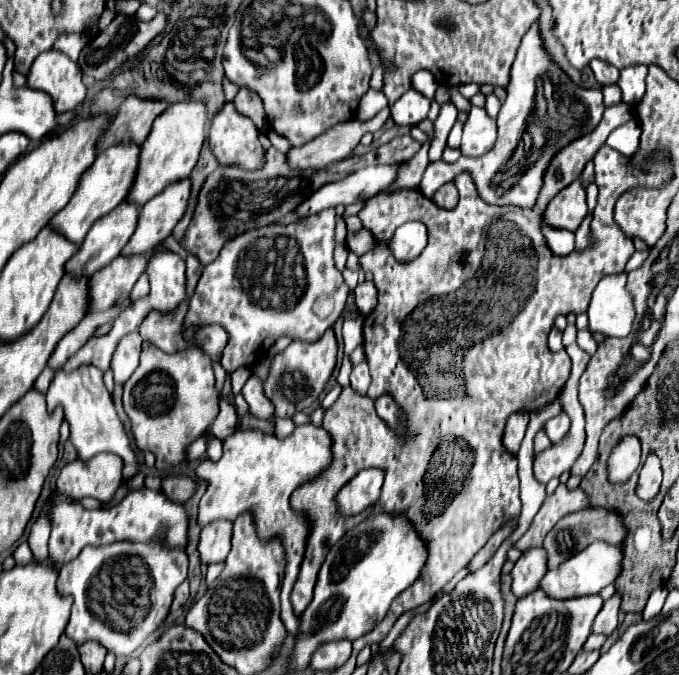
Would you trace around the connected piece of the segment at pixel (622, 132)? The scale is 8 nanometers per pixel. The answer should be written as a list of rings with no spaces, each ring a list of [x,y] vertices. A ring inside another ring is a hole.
[[[631,119],[611,131],[607,137],[607,145],[617,149],[623,155],[633,155],[639,149],[639,137],[641,137],[641,125],[637,119]]]

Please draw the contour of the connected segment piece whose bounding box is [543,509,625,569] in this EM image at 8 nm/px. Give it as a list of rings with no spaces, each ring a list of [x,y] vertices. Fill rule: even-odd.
[[[583,509],[565,515],[545,537],[543,549],[547,551],[547,565],[549,569],[557,569],[565,559],[573,557],[581,549],[585,549],[593,541],[607,541],[611,545],[619,545],[625,537],[625,529],[621,525],[621,517],[609,509]]]

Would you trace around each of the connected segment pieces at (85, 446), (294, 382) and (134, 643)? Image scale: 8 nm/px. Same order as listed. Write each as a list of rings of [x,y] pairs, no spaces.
[[[85,363],[69,373],[65,371],[65,367],[59,367],[47,389],[47,409],[55,411],[55,407],[63,407],[65,419],[71,427],[69,439],[75,445],[79,459],[87,461],[99,453],[115,453],[125,461],[125,481],[139,471],[135,453],[129,447],[129,437],[125,433],[121,419],[117,417],[117,411],[113,407],[109,391],[105,389],[103,373],[99,371],[99,367]]]
[[[333,327],[325,331],[325,335],[317,343],[297,343],[293,341],[283,353],[279,353],[273,361],[273,371],[265,381],[265,395],[275,405],[277,417],[293,417],[293,413],[309,409],[325,389],[333,367],[337,363],[337,341]]]
[[[157,539],[147,543],[117,541],[105,547],[85,547],[77,559],[59,569],[57,577],[57,591],[73,597],[65,635],[77,645],[97,641],[117,657],[131,655],[165,621],[173,593],[187,577],[187,563],[183,547],[167,547]]]

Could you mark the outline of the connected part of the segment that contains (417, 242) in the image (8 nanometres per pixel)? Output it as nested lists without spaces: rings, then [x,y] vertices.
[[[423,223],[401,225],[389,243],[393,257],[397,257],[397,261],[403,261],[403,263],[413,261],[425,249],[425,235],[427,233]]]

